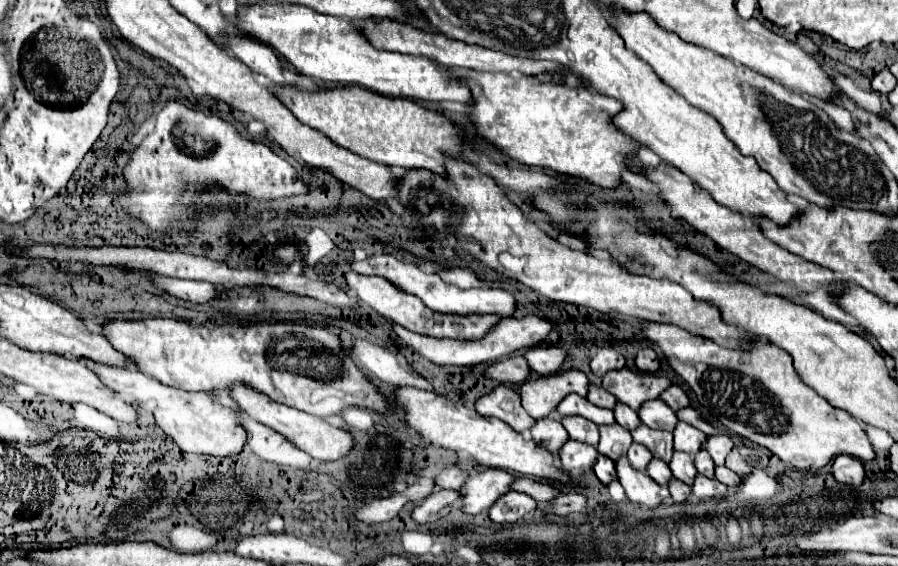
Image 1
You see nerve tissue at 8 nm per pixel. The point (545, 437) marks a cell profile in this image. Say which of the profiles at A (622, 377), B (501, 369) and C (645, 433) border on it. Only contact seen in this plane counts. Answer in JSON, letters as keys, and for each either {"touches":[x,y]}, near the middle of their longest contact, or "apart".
{"A":"apart","B":"apart","C":"apart"}

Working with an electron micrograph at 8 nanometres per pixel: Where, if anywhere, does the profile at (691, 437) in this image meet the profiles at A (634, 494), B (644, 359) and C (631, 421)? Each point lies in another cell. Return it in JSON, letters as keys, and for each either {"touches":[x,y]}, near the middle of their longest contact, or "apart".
{"A":"apart","B":"apart","C":"apart"}

